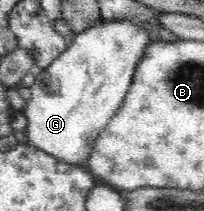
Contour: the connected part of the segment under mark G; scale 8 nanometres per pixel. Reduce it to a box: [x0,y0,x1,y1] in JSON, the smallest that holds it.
[23,19,158,164]

